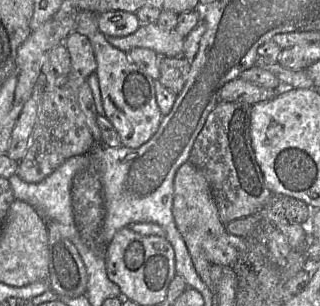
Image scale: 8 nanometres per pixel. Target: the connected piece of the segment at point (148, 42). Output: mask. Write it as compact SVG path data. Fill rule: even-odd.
M157 23L141 24L136 32L128 36L105 37L111 45L125 53L139 47L167 57L180 57L184 53L185 38L176 30L161 29Z

